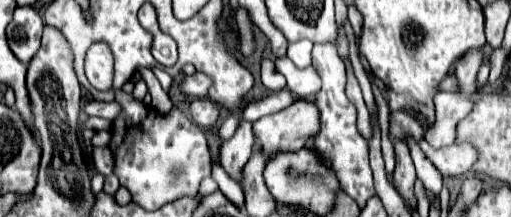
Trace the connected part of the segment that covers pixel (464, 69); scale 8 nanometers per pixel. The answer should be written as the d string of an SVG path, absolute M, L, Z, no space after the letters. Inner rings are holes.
M469 49L463 57L459 57L457 61L457 67L455 67L455 77L459 79L461 83L461 93L463 95L471 95L475 93L475 81L477 81L477 73L479 73L479 67L483 65L483 59L485 59L485 53L483 49Z

